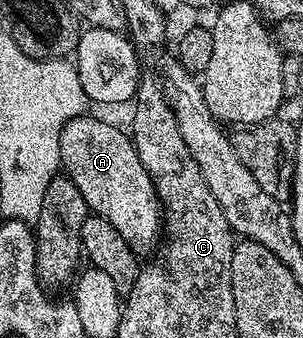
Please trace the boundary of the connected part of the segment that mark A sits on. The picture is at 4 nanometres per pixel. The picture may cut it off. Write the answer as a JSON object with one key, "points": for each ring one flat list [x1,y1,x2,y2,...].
{"points":[[90,113,82,114,61,128,60,167,77,184,81,196,85,196,91,214,109,220,137,256,150,255,161,238,161,207,153,180,145,172,141,156,137,156,130,133,126,129,118,130,111,122,91,117]]}

